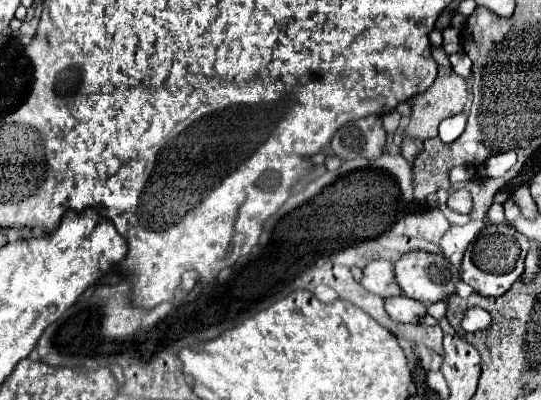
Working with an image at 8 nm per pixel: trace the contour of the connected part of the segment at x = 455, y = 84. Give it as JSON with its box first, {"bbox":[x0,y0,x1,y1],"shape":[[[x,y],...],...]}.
{"bbox":[404,47,468,139],"shape":[[[434,47],[432,49],[432,57],[438,63],[438,77],[432,83],[432,87],[426,89],[426,93],[416,95],[414,99],[410,99],[412,105],[412,115],[410,115],[410,123],[404,129],[404,135],[412,137],[412,139],[430,139],[438,135],[438,123],[450,115],[456,115],[458,111],[464,109],[466,101],[468,101],[468,85],[464,81],[464,77],[456,75],[450,67],[448,55],[444,53],[442,47]]]}

